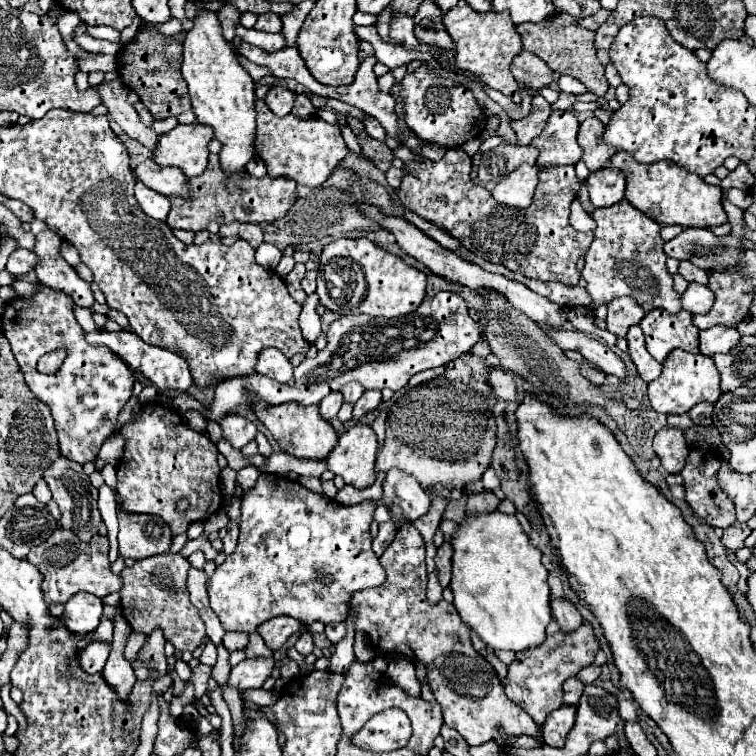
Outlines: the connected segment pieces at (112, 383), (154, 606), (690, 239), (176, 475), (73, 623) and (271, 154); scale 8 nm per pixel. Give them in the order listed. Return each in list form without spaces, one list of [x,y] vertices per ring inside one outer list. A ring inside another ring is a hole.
[[[40,284],[40,292],[36,292],[36,296],[8,302],[2,314],[2,332],[12,346],[12,354],[24,374],[24,382],[32,394],[52,410],[60,456],[86,464],[94,462],[100,446],[114,436],[118,414],[132,398],[134,376],[118,356],[106,352],[106,348],[90,348],[90,344],[84,342],[84,330],[76,322],[72,306],[74,302],[70,302],[64,292],[50,292],[50,288]],[[56,348],[66,350],[66,360],[58,372],[40,374],[36,370],[38,358]]]
[[[158,554],[144,560],[136,560],[134,566],[126,566],[120,574],[124,588],[120,590],[120,608],[132,630],[150,636],[156,628],[162,630],[164,640],[172,642],[180,651],[194,651],[206,638],[206,628],[200,612],[190,602],[186,592],[186,576],[190,562],[180,554]]]
[[[686,228],[682,234],[664,244],[664,252],[670,258],[690,260],[704,272],[726,272],[738,268],[744,246],[738,236],[716,236],[708,228]]]
[[[146,404],[140,412],[140,416],[130,422],[124,428],[126,446],[124,446],[124,456],[118,464],[118,494],[122,498],[122,510],[132,512],[132,514],[158,514],[162,520],[170,524],[172,534],[182,534],[188,530],[188,526],[194,520],[206,520],[210,518],[222,504],[222,490],[220,490],[220,468],[218,468],[218,450],[216,446],[208,440],[206,434],[198,434],[190,430],[180,414],[168,406],[162,404]],[[186,498],[190,500],[190,508],[186,512],[178,512],[176,500]]]
[[[78,592],[64,604],[64,612],[58,620],[72,634],[88,634],[96,630],[96,626],[100,624],[100,616],[102,616],[102,600],[92,594]]]
[[[262,100],[256,102],[256,152],[264,158],[268,166],[270,176],[290,176],[300,186],[318,188],[326,182],[326,178],[332,174],[332,170],[344,160],[348,154],[348,148],[342,140],[340,126],[328,124],[322,118],[310,118],[300,120],[294,114],[288,114],[284,118],[278,118],[266,108]]]

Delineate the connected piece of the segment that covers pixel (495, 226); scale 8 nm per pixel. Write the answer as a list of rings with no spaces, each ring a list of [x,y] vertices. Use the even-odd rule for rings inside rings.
[[[462,148],[446,150],[438,162],[408,160],[402,168],[404,178],[398,188],[398,198],[408,210],[448,232],[466,250],[480,254],[492,264],[502,264],[538,280],[558,280],[566,286],[576,286],[580,280],[576,260],[586,254],[592,244],[592,234],[576,232],[568,224],[570,204],[582,186],[574,166],[544,168],[538,174],[534,200],[526,210],[498,204],[486,188],[472,182],[470,168],[472,160]]]

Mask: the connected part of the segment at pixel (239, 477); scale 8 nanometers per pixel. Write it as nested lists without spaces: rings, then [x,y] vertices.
[[[246,466],[246,468],[238,470],[238,474],[236,474],[236,484],[240,486],[242,494],[248,492],[250,488],[254,488],[256,478],[258,478],[258,468],[256,468],[256,466]]]

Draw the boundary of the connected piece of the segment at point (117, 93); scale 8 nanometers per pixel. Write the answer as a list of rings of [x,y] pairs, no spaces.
[[[116,78],[112,82],[102,82],[98,86],[98,90],[102,92],[102,104],[108,106],[110,116],[114,118],[114,122],[136,142],[140,142],[142,146],[154,150],[156,142],[158,142],[158,134],[152,128],[146,128],[136,110],[132,108],[132,104],[128,102],[128,90],[126,86]]]

